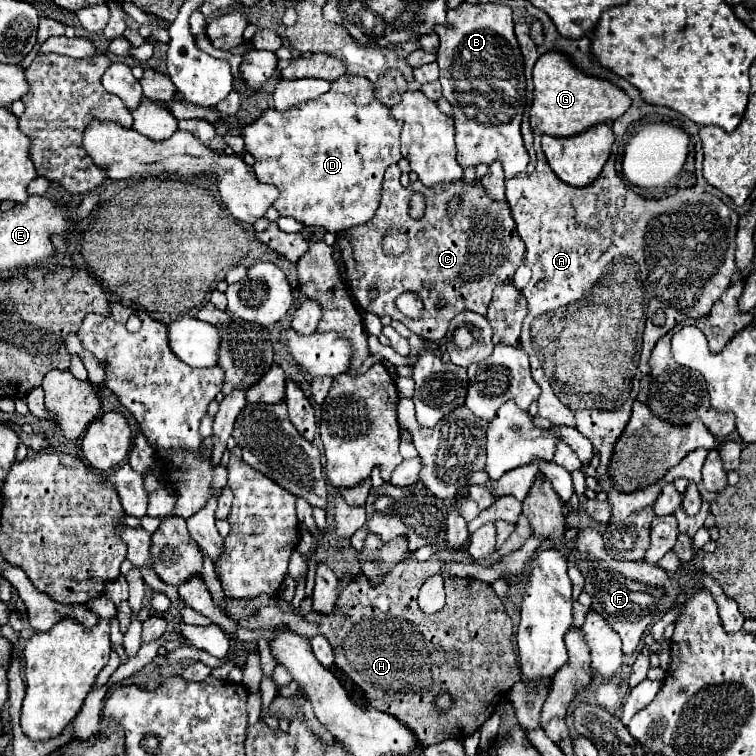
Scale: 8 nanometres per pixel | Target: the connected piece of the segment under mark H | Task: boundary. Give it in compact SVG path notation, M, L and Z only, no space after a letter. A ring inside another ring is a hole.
M438 555L428 561L416 561L410 557L398 563L390 573L386 573L378 585L372 585L366 575L358 575L342 589L338 599L338 611L334 615L304 615L300 613L300 609L294 609L284 599L270 597L266 593L252 599L226 597L222 609L244 629L272 629L276 625L290 625L302 637L324 635L328 643L336 649L338 669L342 669L364 691L368 703L374 709L384 711L396 717L402 725L406 725L418 739L420 747L428 747L450 737L464 741L468 735L480 729L480 725L494 713L494 705L500 705L498 701L506 697L514 683L520 681L520 667L516 651L512 647L512 621L506 615L504 603L488 583L470 577L444 577L444 609L434 615L426 615L418 607L418 589L430 575L440 573L442 567L444 561ZM440 691L448 691L454 699L452 709L446 713L436 711L434 697Z

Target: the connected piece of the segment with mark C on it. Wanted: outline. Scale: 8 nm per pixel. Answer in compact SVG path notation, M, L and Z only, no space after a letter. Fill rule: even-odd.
M390 165L384 175L382 201L376 215L364 225L350 227L336 235L336 243L346 267L346 287L354 301L374 315L388 315L402 321L412 333L440 341L454 315L464 309L486 315L492 291L498 283L510 283L514 271L524 261L526 245L520 239L508 201L490 199L480 181L466 183L464 179L426 187L416 181L406 189L400 185L400 167ZM420 191L426 197L424 219L416 221L408 215L408 201L412 193ZM458 197L456 215L448 215L448 203ZM388 227L404 227L410 237L410 249L402 257L386 257L382 253L382 237ZM378 287L378 299L368 301L368 291ZM402 293L416 293L424 305L420 319L402 315L396 307L396 297Z

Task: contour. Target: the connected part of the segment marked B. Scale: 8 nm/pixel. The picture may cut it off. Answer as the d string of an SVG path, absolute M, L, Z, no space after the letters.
M464 1L448 11L448 27L436 27L434 33L440 37L442 95L454 107L458 163L470 167L500 161L506 177L524 173L528 153L520 133L524 109L518 107L518 91L526 87L526 79L510 7L498 3L470 5Z

